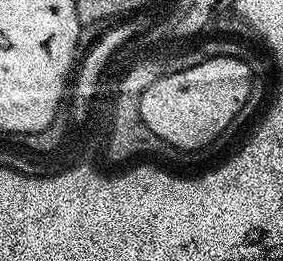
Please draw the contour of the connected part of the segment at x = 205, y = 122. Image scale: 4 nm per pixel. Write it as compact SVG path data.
M229 56L213 57L191 69L168 70L160 79L152 79L140 97L140 115L149 129L175 147L179 153L199 151L207 147L219 134L223 135L250 95L253 74L245 61Z

